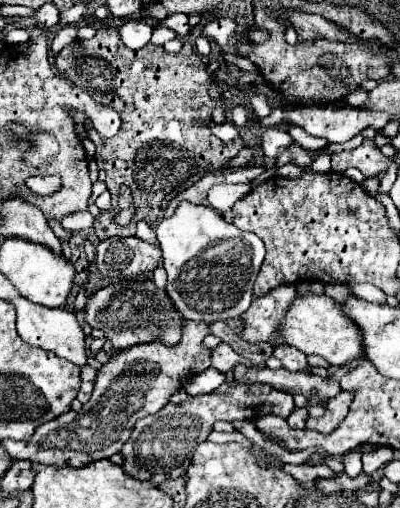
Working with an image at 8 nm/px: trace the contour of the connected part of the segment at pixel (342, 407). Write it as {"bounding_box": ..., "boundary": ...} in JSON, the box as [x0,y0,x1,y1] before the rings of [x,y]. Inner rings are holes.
{"bounding_box":[307,390,353,434],"boundary":[[[341,390],[339,396],[335,396],[333,400],[329,400],[329,404],[325,406],[325,414],[323,416],[307,420],[307,428],[323,432],[323,434],[333,432],[343,422],[343,418],[347,416],[351,400],[353,400],[353,392]]]}

